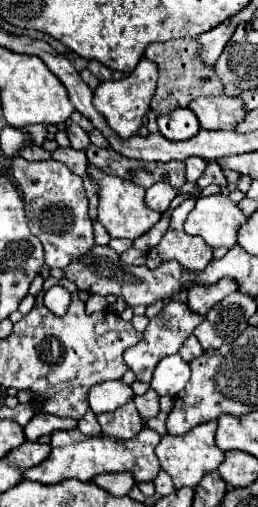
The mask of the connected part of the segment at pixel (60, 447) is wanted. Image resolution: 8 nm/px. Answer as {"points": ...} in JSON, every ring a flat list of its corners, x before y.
{"points":[[57,430,51,434,51,454,47,460,29,468,23,476,41,484,55,484,67,478,75,478,81,482,89,482,95,474,103,474,103,434,101,436,83,436,75,430]]}

